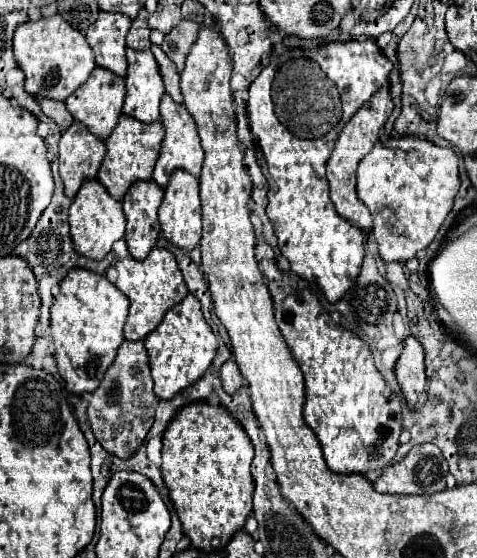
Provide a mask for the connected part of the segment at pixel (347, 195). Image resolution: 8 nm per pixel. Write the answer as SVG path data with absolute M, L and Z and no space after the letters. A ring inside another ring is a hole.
M389 86L379 88L379 92L375 92L375 96L371 96L371 100L359 108L359 112L355 112L355 116L345 124L343 132L339 134L335 148L327 160L327 180L331 184L331 200L339 212L339 216L357 222L361 226L361 230L371 230L371 214L367 210L367 206L359 200L357 196L357 184L355 184L355 170L357 164L361 162L361 158L373 148L373 144L379 138L379 130L383 128L385 120L389 118L393 110L393 100L389 94Z

